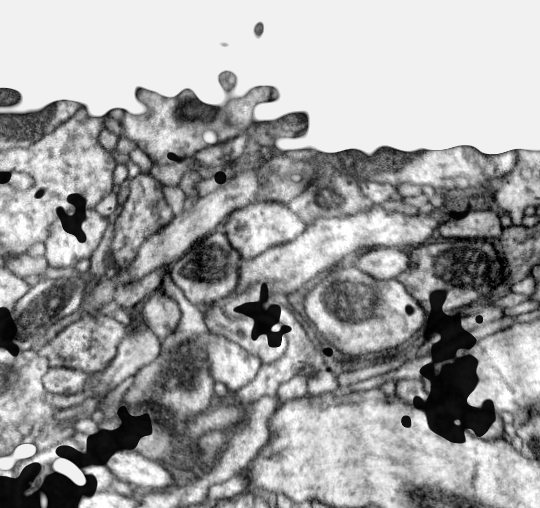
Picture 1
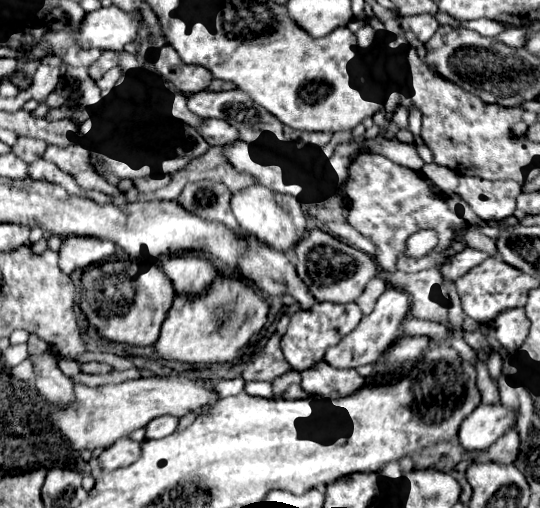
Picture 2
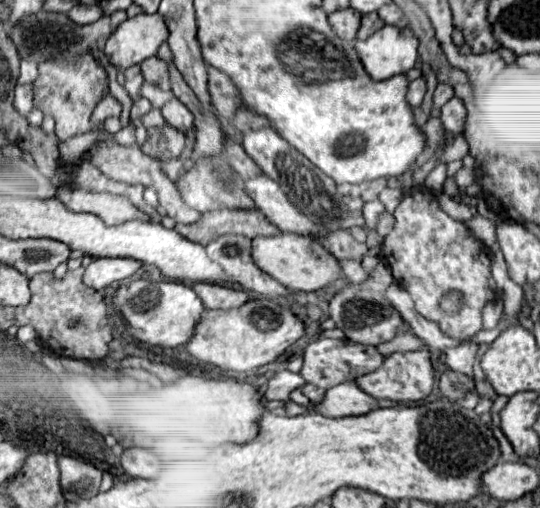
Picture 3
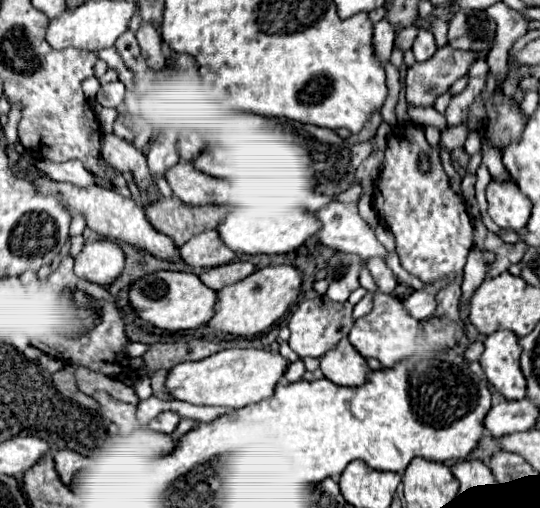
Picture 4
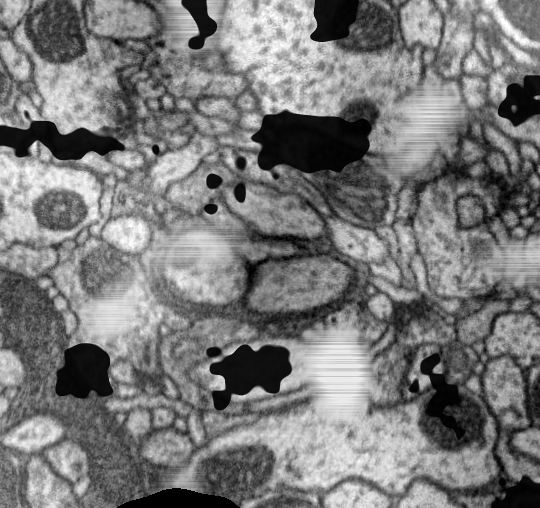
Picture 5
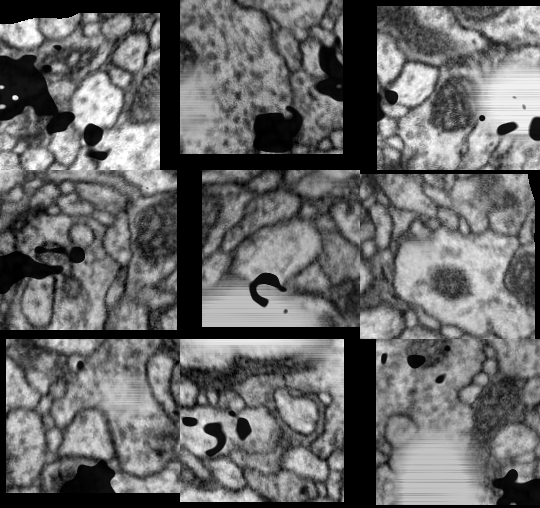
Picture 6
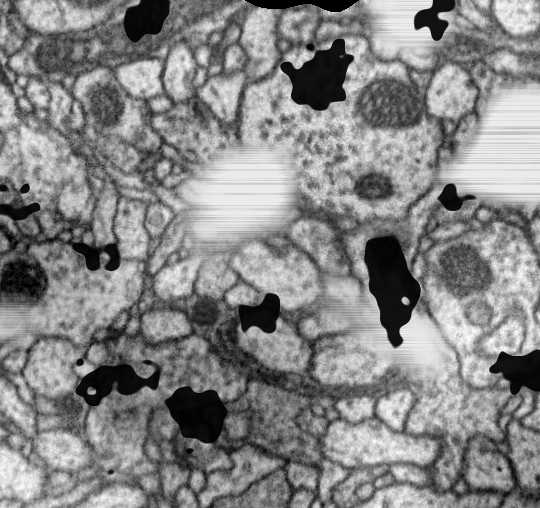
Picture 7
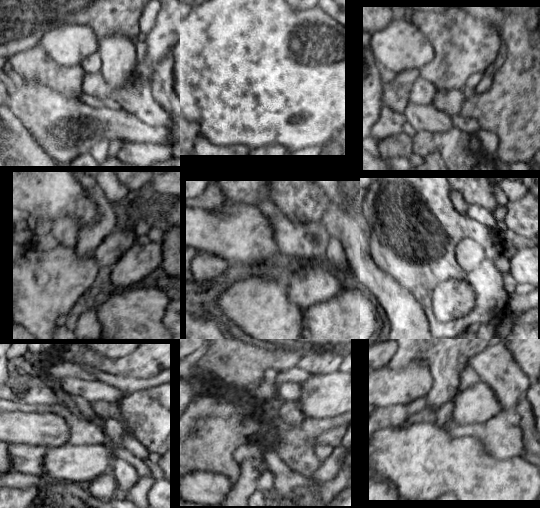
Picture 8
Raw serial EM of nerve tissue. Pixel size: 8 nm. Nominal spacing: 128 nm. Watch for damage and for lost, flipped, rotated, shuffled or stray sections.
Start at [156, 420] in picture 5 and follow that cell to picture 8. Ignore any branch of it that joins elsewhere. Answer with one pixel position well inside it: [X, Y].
[125, 475]

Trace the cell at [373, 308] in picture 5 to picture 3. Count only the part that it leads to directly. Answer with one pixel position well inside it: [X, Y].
[362, 313]

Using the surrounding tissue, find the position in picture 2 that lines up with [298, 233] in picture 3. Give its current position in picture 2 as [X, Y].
[258, 177]

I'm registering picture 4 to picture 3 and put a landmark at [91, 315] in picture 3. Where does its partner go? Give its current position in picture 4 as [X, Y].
[87, 308]

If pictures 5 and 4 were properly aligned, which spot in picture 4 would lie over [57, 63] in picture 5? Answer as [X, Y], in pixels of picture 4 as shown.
[28, 85]

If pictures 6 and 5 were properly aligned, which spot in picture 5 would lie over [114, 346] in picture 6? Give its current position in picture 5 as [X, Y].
[417, 297]

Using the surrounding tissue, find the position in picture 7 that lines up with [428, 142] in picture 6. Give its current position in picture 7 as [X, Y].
[135, 145]

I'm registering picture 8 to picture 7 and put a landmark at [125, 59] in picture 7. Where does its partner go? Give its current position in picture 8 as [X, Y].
[59, 28]

